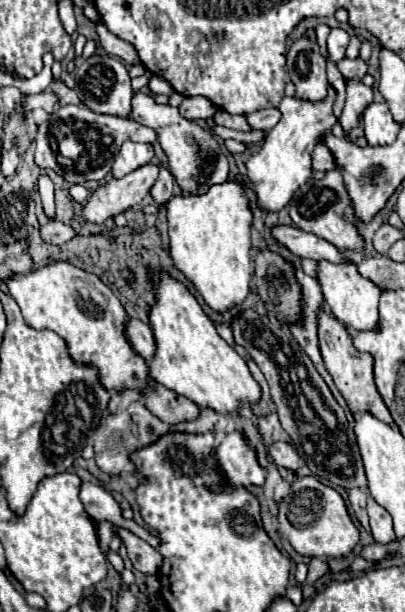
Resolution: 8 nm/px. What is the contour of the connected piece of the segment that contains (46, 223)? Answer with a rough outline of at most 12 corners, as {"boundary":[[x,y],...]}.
{"boundary":[[37,185],[32,200],[46,244],[66,244],[76,236],[70,224],[46,217]]}

